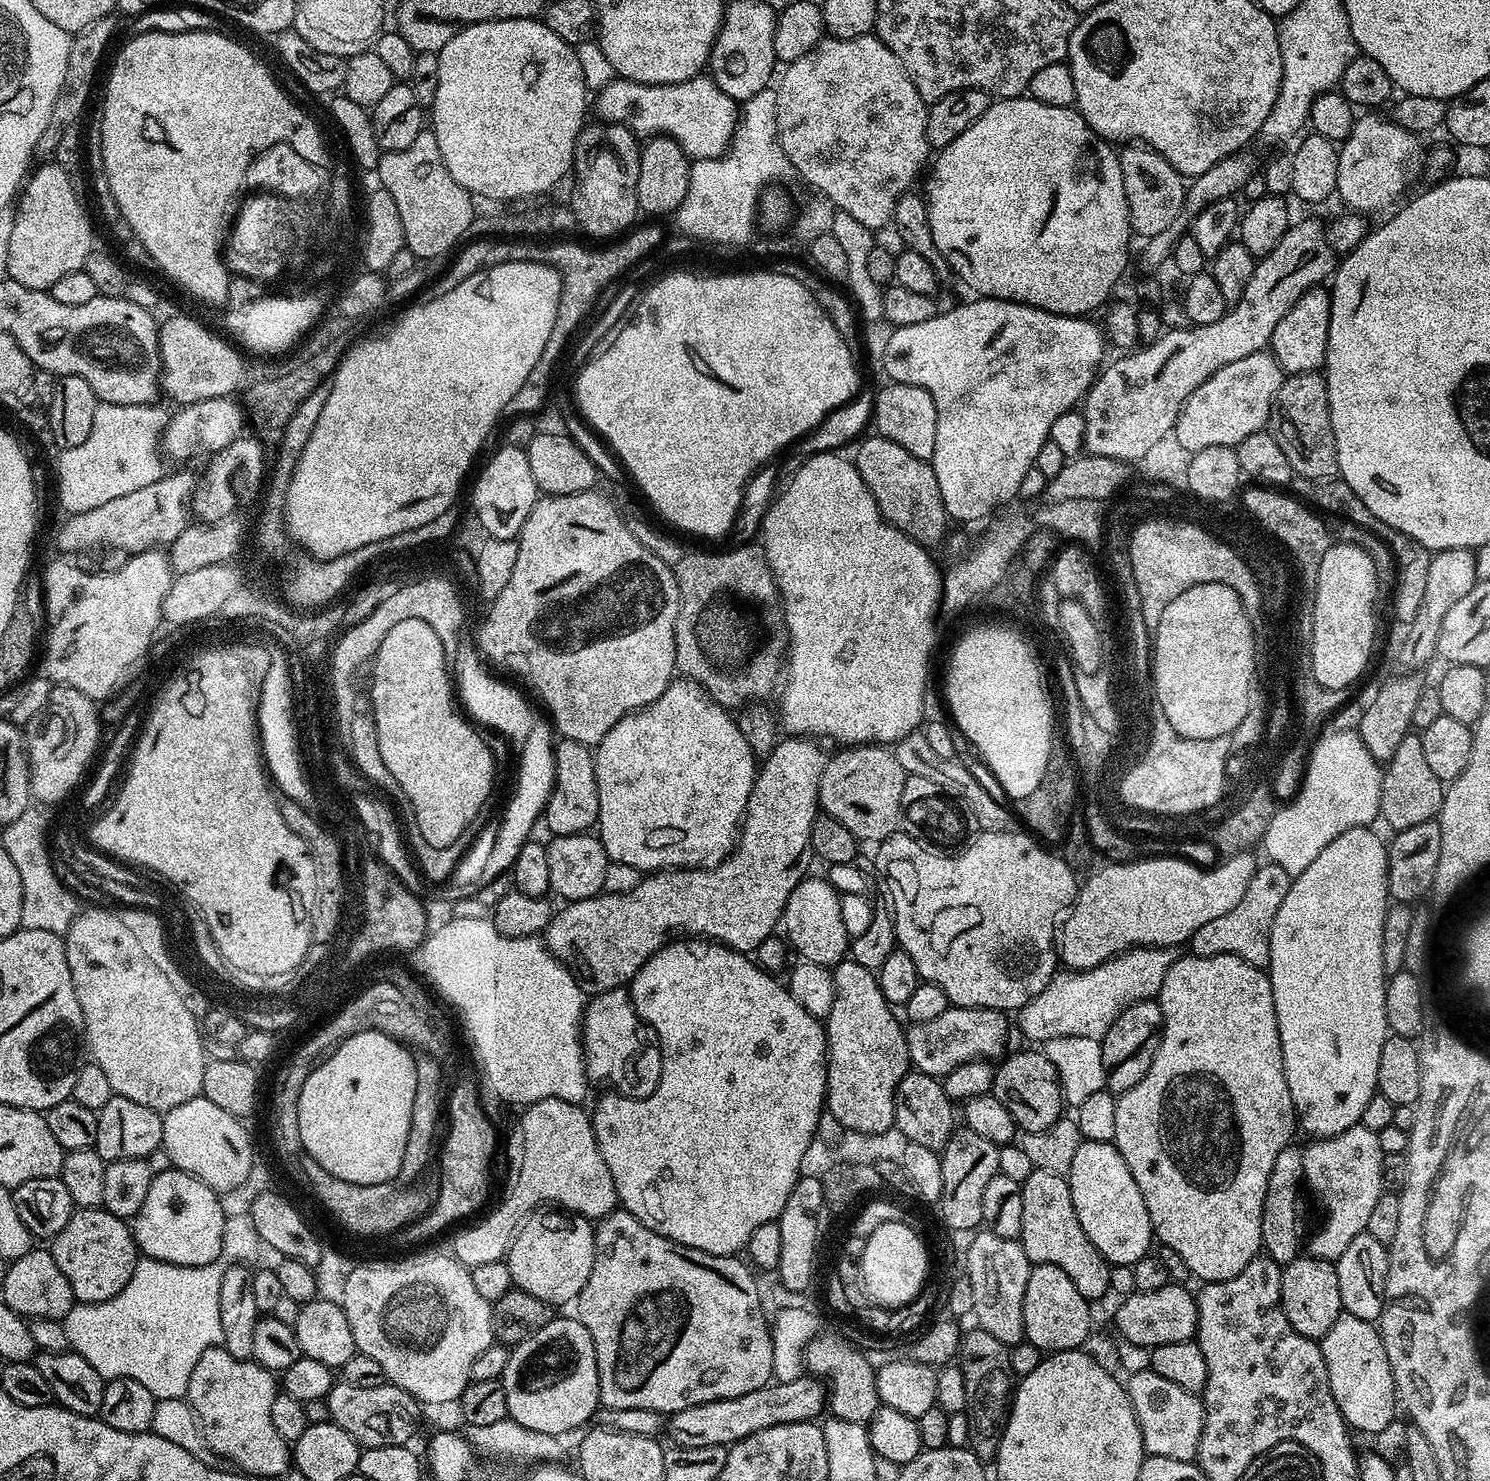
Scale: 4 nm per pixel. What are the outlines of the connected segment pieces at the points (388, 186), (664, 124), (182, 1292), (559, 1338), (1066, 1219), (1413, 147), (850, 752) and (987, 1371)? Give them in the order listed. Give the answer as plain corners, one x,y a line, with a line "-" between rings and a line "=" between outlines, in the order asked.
431,130
420,132
414,142
402,150
383,153
378,175
379,187
387,190
398,205
404,243
416,255
417,261
447,257
465,239
474,215
474,197
471,192
458,186
454,178
450,178
450,170
446,170
442,162
436,135
=
701,74
673,84
643,84
619,78
613,81
594,96
594,112
601,121
626,126
640,138
673,140
693,161
713,160
732,147
738,104
717,86
711,75
=
137,1259
130,1282
126,1282
124,1289
114,1294
114,1298
101,1304
73,1303
62,1321
69,1349
86,1358
86,1362
90,1362
90,1366
94,1366
105,1381
134,1378
134,1382
142,1382
142,1386
146,1386
146,1390
150,1390
157,1400
187,1397
190,1374
194,1374
198,1358
202,1358
208,1348
217,1347
224,1338
220,1317
224,1270
225,1265
220,1262
191,1268
161,1260
=
553,1318
548,1324
526,1341
515,1345
509,1351
506,1370
502,1377
506,1390
506,1406
511,1420
534,1430
538,1434
563,1437
563,1432
572,1432
575,1428
583,1429
588,1419
597,1415
601,1407
598,1366
594,1354
594,1342
580,1321
575,1318
559,1320
=
1036,1168
1030,1178
1026,1178
1022,1186
1022,1230
1019,1241
1033,1265
1058,1266
1058,1270
1062,1270
1062,1274
1066,1274
1066,1278
1078,1286
1078,1294
1082,1294
1082,1298
1096,1302
1104,1295
1109,1295
1108,1259
1098,1251
1094,1242
1090,1242
1090,1238
1086,1238
1086,1230
1082,1230
1082,1222
1078,1222
1070,1186
1065,1177
=
1364,114
1355,121
1350,134
1339,145
1338,182
1335,195
1345,205
1345,209
1369,214
1392,204
1404,192
1416,163
1421,163
1421,137
1396,123
1387,115
=
857,744
855,746
844,746
839,749
837,756
827,757
822,778
820,779
819,807
823,815
832,816
850,834
856,836
857,841
873,840
879,842
891,836
902,824
902,786
904,785
905,773
898,762
895,751
891,747
882,744
=
979,1326
973,1329
973,1332
963,1333
958,1349
958,1363
962,1378
966,1382
966,1411
968,1419
972,1421
968,1447
982,1462
992,1462
1000,1449
1012,1406
1012,1353
1009,1345
998,1342
998,1338
994,1338
994,1334
990,1334
986,1329

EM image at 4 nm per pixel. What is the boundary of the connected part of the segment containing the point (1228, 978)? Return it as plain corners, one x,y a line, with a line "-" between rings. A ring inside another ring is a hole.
1185,954
1173,962
1170,970
1166,970
1166,978
1160,987
1158,999
1164,1019
1160,1045
1154,1054
1154,1062
1146,1078
1142,1078
1138,1086
1119,1093
1116,1101
1118,1115
1114,1125
1116,1131
1114,1143
1122,1154
1126,1166
1130,1166
1130,1174
1134,1174
1134,1182
1138,1182
1138,1190
1142,1190
1142,1202
1146,1202
1146,1210
1150,1214
1155,1239
1163,1247
1182,1254
1182,1259
1185,1260
1186,1266
1190,1266
1192,1275
1197,1281
1199,1279
1200,1282
1229,1280
1242,1274
1242,1270
1246,1270
1249,1262
1255,1256
1261,1255
1262,1206
1266,1202
1266,1186
1270,1182
1270,1174
1274,1170
1278,1154
1282,1154
1282,1150
1293,1143
1292,1135
1298,1132
1296,1107
1290,1098
1290,1086
1286,1086
1286,1070
1282,1058
1278,1018
1274,1010
1272,983
1265,969
1256,968
1237,956

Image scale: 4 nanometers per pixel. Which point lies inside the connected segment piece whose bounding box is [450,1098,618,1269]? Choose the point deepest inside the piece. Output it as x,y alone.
553,1155

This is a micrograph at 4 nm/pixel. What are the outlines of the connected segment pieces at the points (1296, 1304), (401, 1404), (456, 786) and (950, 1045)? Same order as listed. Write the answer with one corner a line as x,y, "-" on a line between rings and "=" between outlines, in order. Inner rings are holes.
1301,1254
1283,1265
1280,1274
1280,1305
1294,1330
1319,1342
1342,1315
1342,1294
1338,1290
1336,1265
1331,1260
=
343,1382
333,1383
326,1397
328,1409
332,1415
331,1423
337,1424
350,1438
354,1438
356,1443
364,1448
373,1448
374,1446
398,1446
399,1444
408,1446
413,1442
412,1435
416,1432
416,1427
420,1424
420,1411
422,1405
406,1390
402,1390
396,1384
385,1382
382,1386
373,1386
371,1390
365,1390
358,1386
350,1386
=
406,618
406,622
398,622
398,626
382,638
370,677
370,704
371,700
372,716
376,719
372,720
378,734
382,762
386,762
386,770
398,778
398,786
402,786
410,812
420,812
422,834
431,845
449,845
461,839
467,824
477,823
476,815
483,810
488,796
493,795
494,788
488,785
488,776
494,775
484,744
468,732
468,720
454,699
454,680
444,657
442,642
438,642
438,634
430,630
426,622
=
950,1006
931,1022
912,1024
906,1032
911,1067
928,1076
943,1078
950,1070
971,1060
999,1057
1005,1051
1004,1043
1008,1040
1008,1019
1005,1013
995,1008

